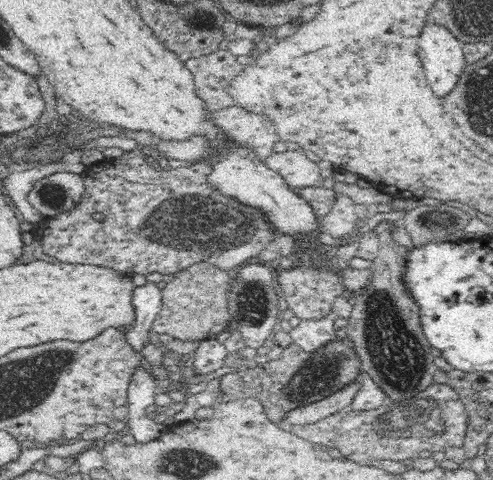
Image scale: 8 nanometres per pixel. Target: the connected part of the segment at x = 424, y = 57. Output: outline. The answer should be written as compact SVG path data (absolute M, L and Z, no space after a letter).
M427 24L419 36L419 58L425 78L441 100L456 87L467 65L462 46L447 28L437 24Z

